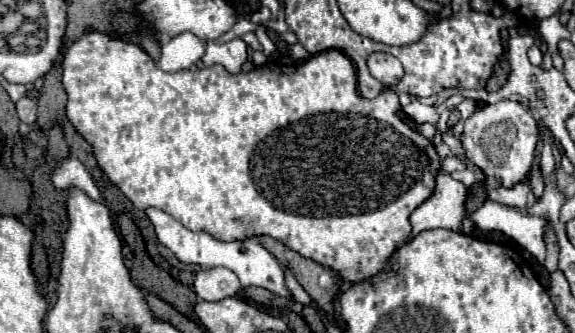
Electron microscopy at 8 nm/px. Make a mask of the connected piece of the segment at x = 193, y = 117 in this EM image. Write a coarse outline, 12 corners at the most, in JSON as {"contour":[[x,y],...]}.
{"contour":[[90,32],[66,116],[136,208],[360,284],[440,156],[350,58],[170,74]]}

